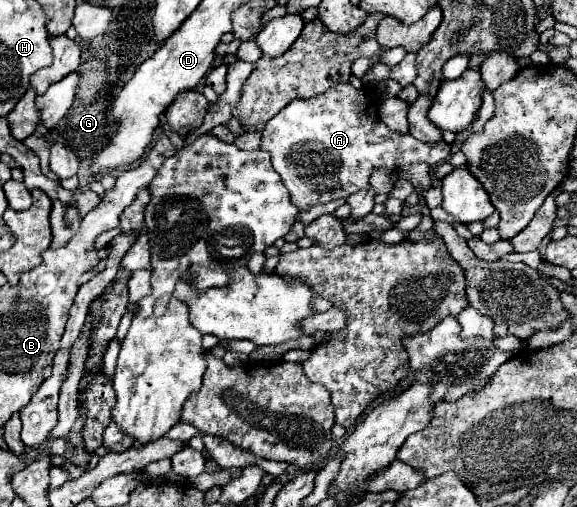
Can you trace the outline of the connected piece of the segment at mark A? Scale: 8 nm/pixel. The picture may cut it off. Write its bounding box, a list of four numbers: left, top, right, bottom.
[260,83,450,211]

